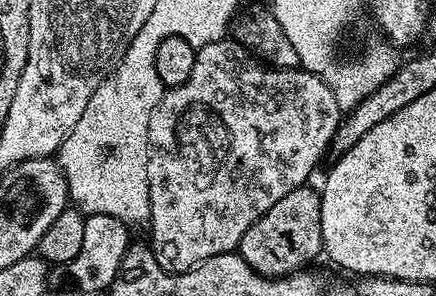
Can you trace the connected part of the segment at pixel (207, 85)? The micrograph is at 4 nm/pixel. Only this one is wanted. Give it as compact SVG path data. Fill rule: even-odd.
M225 38L218 42L210 42L209 44L203 44L201 48L196 49L196 57L194 58L194 70L190 74L190 78L186 78L186 82L182 82L182 86L174 86L173 88L165 91L164 97L158 102L158 106L150 114L150 126L148 127L148 161L146 162L146 178L148 179L148 185L150 186L150 225L152 224L152 240L150 239L150 247L154 255L156 255L156 261L158 266L162 266L166 271L179 274L181 272L188 272L191 268L195 268L197 264L203 262L203 260L209 260L214 258L218 254L226 254L227 252L236 252L239 249L242 242L242 234L246 234L246 230L250 230L250 226L254 226L254 222L258 222L258 218L262 218L262 214L266 214L266 210L270 210L270 206L274 206L274 202L279 202L281 198L286 198L286 194L290 194L290 190L295 188L305 187L309 183L308 180L312 176L312 171L320 164L320 159L324 154L328 154L332 138L342 119L342 109L338 106L338 98L332 92L332 87L329 86L321 76L315 76L313 72L305 72L300 68L274 68L271 66L265 66L257 57L253 56L247 48L236 43L235 39Z

